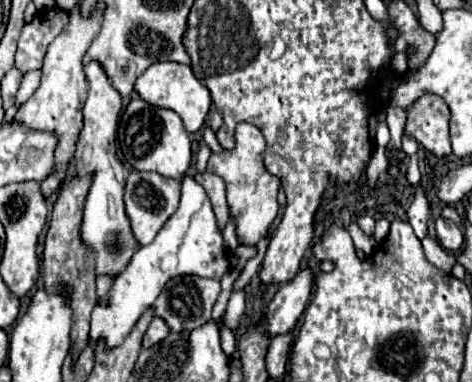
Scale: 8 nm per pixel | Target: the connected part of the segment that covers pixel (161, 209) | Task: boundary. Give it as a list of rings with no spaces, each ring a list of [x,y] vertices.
[[[133,170],[127,178],[127,184],[125,184],[123,202],[125,202],[125,210],[127,210],[127,216],[129,216],[135,240],[141,246],[145,246],[155,238],[159,228],[177,210],[177,206],[179,206],[179,180],[165,178],[165,176],[155,174],[155,172],[137,172],[137,170]]]

